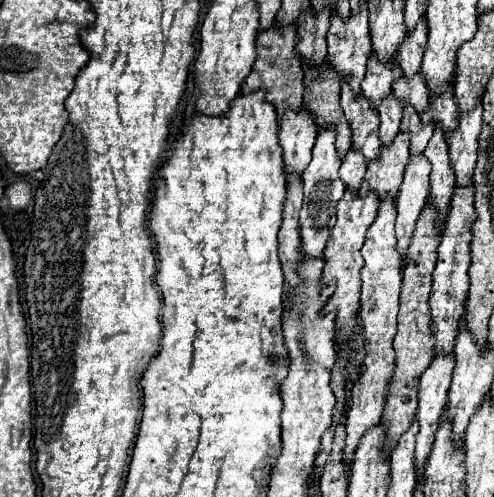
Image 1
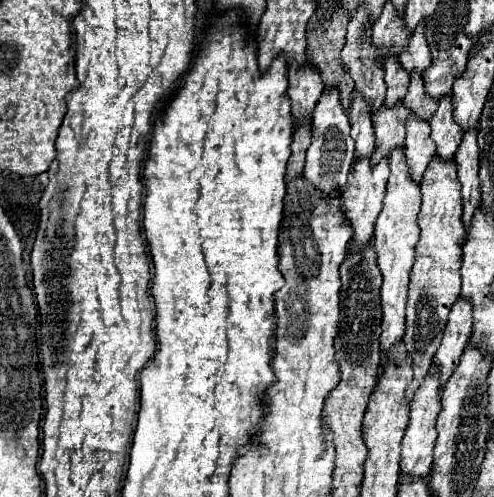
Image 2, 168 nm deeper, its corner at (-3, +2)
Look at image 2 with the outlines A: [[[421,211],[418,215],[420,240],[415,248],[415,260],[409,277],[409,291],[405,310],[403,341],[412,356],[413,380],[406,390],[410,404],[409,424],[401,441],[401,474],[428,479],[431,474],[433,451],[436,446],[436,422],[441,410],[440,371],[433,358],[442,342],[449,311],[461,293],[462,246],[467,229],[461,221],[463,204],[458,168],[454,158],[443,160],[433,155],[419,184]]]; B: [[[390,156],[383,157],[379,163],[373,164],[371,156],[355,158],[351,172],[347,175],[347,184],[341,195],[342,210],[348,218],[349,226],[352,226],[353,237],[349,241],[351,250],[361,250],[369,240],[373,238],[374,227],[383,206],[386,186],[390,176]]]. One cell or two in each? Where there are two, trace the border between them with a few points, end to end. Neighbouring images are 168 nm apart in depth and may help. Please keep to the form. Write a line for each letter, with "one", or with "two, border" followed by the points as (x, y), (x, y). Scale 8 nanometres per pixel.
A: two, border (432, 363), (421, 383), (409, 402)
B: one

